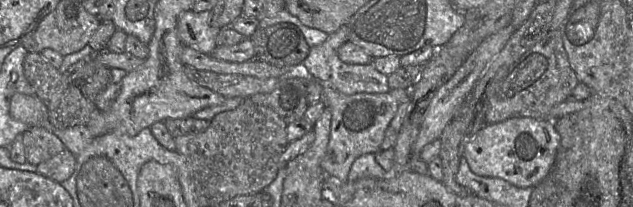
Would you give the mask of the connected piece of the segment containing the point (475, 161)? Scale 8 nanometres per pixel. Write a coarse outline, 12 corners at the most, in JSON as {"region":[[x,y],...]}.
{"region":[[552,120],[485,124],[463,158],[478,176],[533,188],[560,140]]}

